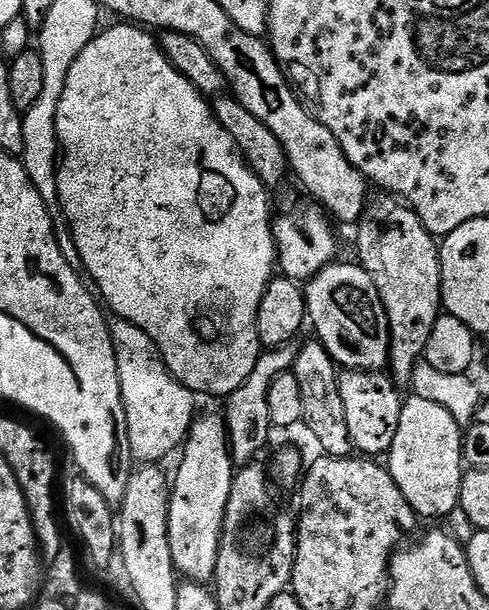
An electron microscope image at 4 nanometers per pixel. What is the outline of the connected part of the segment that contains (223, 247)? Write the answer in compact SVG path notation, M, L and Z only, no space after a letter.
M116 24L120 26L112 26L101 29L97 33L95 40L90 44L86 44L86 48L82 48L82 52L78 56L78 60L74 60L74 64L70 68L70 76L66 76L66 88L62 88L62 100L58 100L58 112L56 113L56 141L60 143L60 152L58 155L58 165L56 167L56 183L58 184L58 196L60 197L60 207L64 213L64 218L68 222L68 231L72 233L74 244L78 248L78 256L80 257L79 265L84 266L83 273L90 279L91 285L98 291L99 297L102 299L103 305L113 310L117 319L136 326L143 334L150 336L150 340L154 340L154 344L160 349L160 356L164 359L164 363L168 366L168 371L173 374L184 386L188 387L193 394L203 396L203 394L213 394L214 397L223 399L225 396L233 394L239 386L244 385L244 381L250 376L250 372L254 372L254 364L260 358L262 347L260 345L260 337L256 331L256 321L258 320L258 308L262 304L262 296L266 292L269 282L274 277L274 271L277 269L276 261L276 242L272 239L273 219L268 218L268 194L269 187L260 181L260 177L244 163L244 159L240 157L234 140L230 140L230 136L222 128L222 124L217 120L213 107L210 105L209 99L200 93L198 88L194 88L194 84L190 84L190 80L186 80L186 76L182 76L182 72L178 72L174 68L174 64L170 64L170 60L160 51L160 43L155 37L151 38L147 29L141 28L136 24Z

